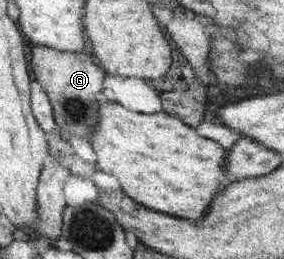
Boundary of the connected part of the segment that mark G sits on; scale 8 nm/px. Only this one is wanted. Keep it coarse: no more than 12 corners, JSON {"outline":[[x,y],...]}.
{"outline":[[31,44],[33,77],[58,125],[92,139],[105,68],[93,55]]}

